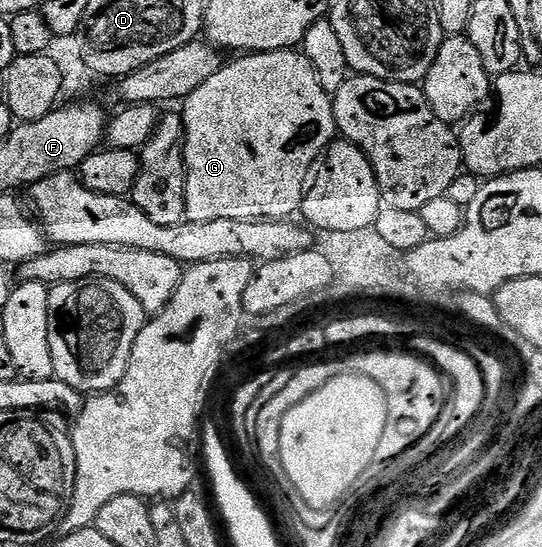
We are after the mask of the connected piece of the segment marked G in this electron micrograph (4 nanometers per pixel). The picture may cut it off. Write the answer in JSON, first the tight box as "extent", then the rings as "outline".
{"extent":[182,50,337,222],"outline":[[[281,50],[278,52],[254,52],[241,55],[233,64],[225,63],[214,74],[214,78],[206,78],[194,94],[190,94],[182,102],[184,117],[184,207],[185,217],[194,222],[214,222],[217,218],[234,218],[235,220],[288,220],[301,211],[304,194],[310,183],[310,173],[314,165],[323,157],[324,149],[337,139],[336,119],[332,109],[332,96],[318,82],[318,74],[314,74],[314,66],[305,58],[300,50]]]}

